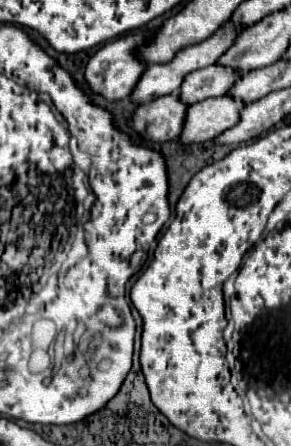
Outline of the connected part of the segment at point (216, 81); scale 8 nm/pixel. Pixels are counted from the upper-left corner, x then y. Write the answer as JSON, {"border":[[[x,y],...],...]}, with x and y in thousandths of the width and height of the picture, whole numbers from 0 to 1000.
{"border":[[[732,143],[718,152],[656,161],[629,179],[615,215],[643,233],[670,233],[670,229],[691,229],[691,224],[725,220],[725,215],[773,215],[773,211],[787,211],[801,188],[828,170],[835,166],[821,157],[801,157],[801,152],[759,148],[759,143]]]}

